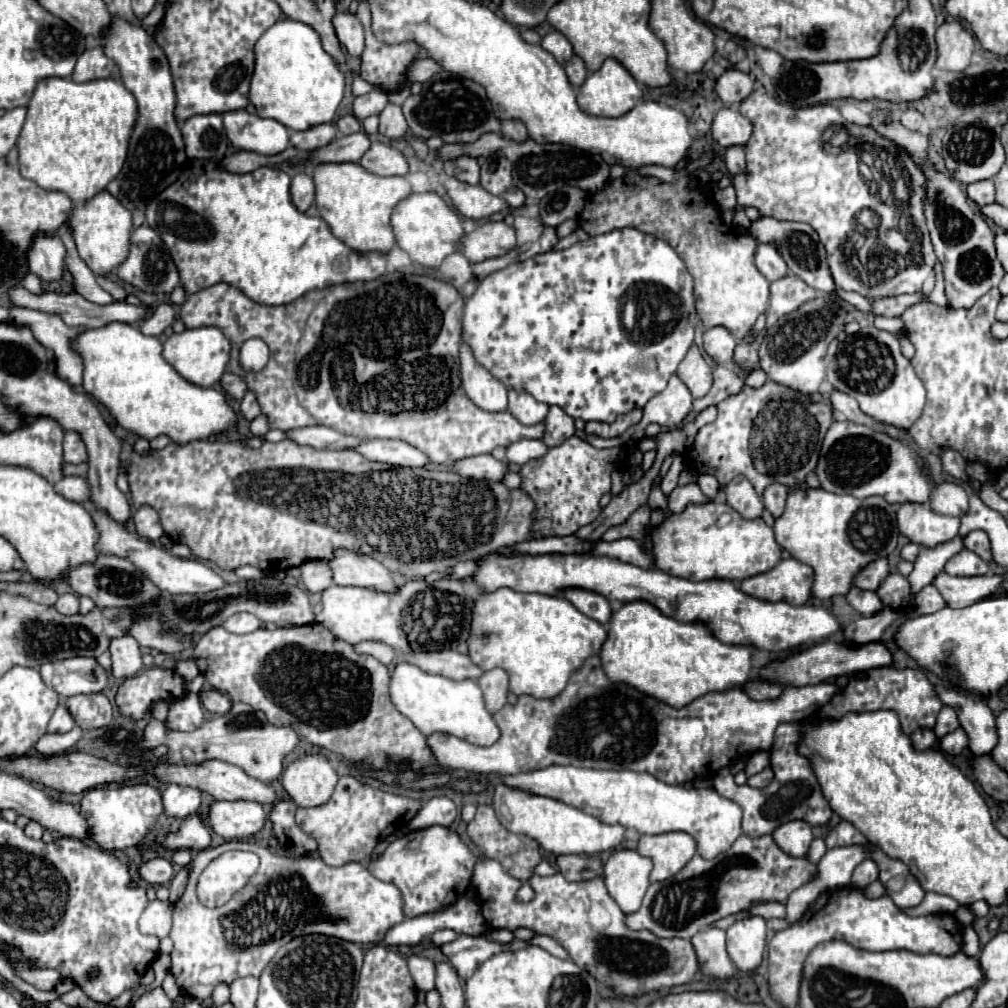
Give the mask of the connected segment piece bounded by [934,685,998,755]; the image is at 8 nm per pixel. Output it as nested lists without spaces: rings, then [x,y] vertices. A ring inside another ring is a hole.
[[[936,685],[934,691],[938,693],[938,697],[944,705],[950,705],[956,709],[960,725],[968,733],[970,751],[974,755],[990,753],[998,743],[996,721],[994,721],[990,707],[982,699],[966,695],[962,691],[956,691],[950,687]]]

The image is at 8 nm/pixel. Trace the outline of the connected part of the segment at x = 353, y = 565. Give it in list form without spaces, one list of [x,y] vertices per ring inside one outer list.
[[[338,549],[334,559],[330,559],[328,563],[334,571],[336,585],[354,585],[380,593],[396,593],[398,589],[392,573],[380,561],[362,553]]]

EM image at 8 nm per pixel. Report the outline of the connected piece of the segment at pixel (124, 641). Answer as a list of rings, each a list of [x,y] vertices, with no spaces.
[[[132,635],[112,639],[110,653],[112,653],[112,673],[114,673],[114,677],[126,679],[126,677],[136,675],[144,667],[140,645],[138,645],[138,641],[134,641]]]

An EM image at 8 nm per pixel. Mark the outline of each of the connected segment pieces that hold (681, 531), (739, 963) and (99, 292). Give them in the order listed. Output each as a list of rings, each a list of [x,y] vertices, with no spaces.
[[[716,501],[688,505],[682,513],[668,515],[660,527],[652,529],[652,543],[656,567],[690,581],[706,581],[714,577],[744,581],[770,571],[782,559],[782,547],[776,543],[772,527],[768,527],[760,517],[744,519],[734,513],[730,505]]]
[[[746,917],[728,927],[728,955],[740,971],[754,971],[766,949],[766,921],[762,917]]]
[[[64,227],[64,231],[60,233],[60,239],[64,241],[66,249],[68,249],[68,269],[74,277],[74,285],[76,285],[76,291],[86,297],[88,301],[92,303],[100,303],[100,305],[106,305],[106,303],[112,303],[114,297],[104,291],[98,283],[96,283],[96,277],[94,273],[88,269],[88,265],[78,257],[78,251],[76,251],[76,245],[74,245],[74,239],[72,239],[72,231],[70,227]]]

